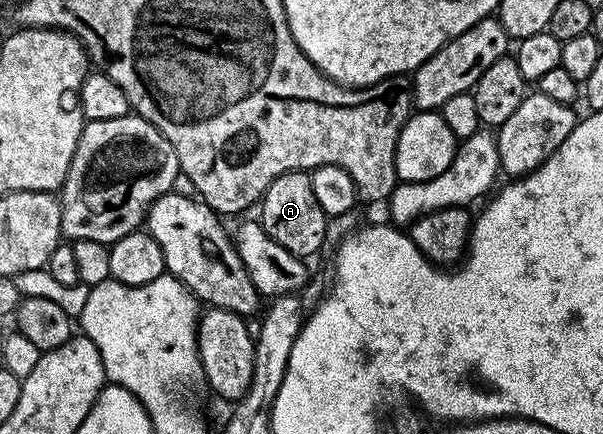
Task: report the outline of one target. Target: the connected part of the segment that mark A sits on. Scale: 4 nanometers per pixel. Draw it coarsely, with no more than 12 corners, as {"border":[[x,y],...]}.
{"border":[[310,172],[265,190],[263,232],[298,258],[327,240]]}

